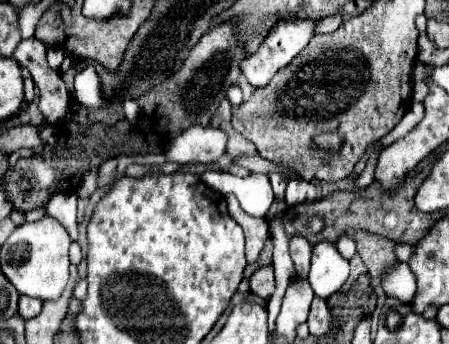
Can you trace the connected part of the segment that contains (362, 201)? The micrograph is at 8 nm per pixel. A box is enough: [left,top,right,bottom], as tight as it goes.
[282,175,432,245]

